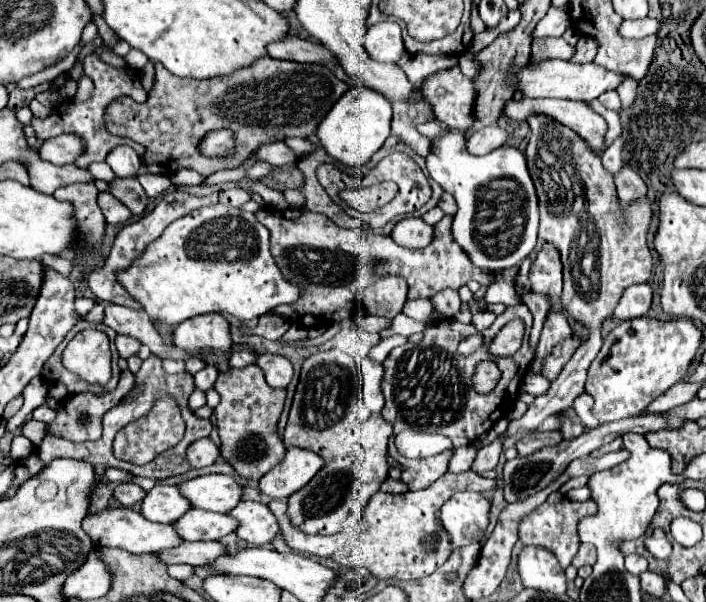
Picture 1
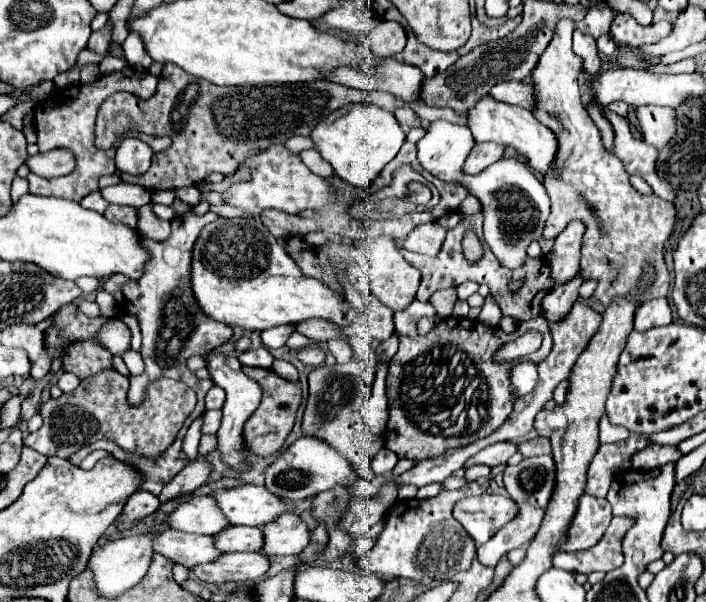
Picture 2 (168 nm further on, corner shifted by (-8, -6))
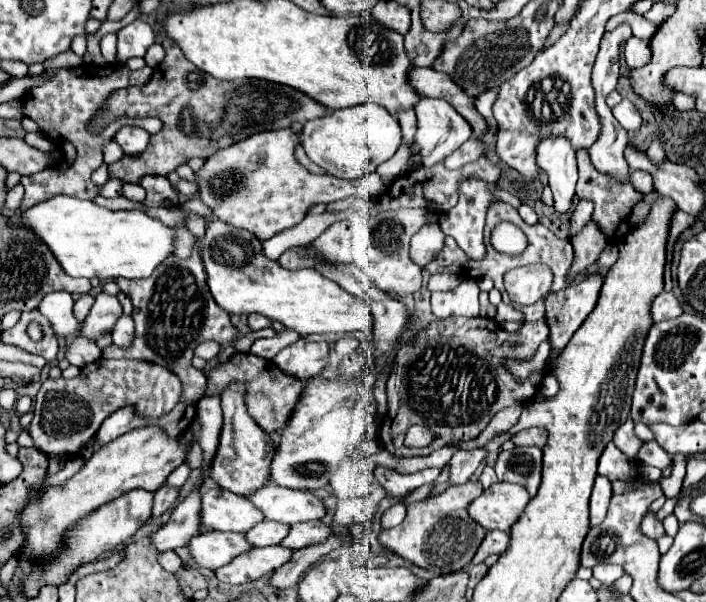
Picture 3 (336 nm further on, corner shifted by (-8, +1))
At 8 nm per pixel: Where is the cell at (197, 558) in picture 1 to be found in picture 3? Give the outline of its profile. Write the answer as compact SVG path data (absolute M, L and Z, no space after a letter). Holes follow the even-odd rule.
M282 545L276 547L260 547L252 549L236 559L232 559L228 565L220 567L216 571L216 577L224 583L250 583L264 575L274 573L280 565L288 563L292 559L292 549L286 549Z

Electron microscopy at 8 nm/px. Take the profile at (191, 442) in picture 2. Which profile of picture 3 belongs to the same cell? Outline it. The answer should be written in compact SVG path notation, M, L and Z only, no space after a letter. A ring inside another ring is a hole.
M182 463L182 465L166 479L166 485L168 485L168 487L182 487L184 481L188 479L188 475L190 475L190 469L188 469L186 463Z

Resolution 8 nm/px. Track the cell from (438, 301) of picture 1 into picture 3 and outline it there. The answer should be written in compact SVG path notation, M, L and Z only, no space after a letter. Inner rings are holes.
M436 273L430 277L428 289L430 291L448 291L448 289L454 289L458 283L460 283L460 277L452 275L452 273Z

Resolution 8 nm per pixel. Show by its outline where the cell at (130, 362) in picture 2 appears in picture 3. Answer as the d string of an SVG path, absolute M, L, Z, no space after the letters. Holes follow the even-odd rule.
M120 315L120 319L116 321L114 329L112 329L112 339L114 339L114 345L128 345L128 341L132 341L132 333L134 333L134 321L130 315Z

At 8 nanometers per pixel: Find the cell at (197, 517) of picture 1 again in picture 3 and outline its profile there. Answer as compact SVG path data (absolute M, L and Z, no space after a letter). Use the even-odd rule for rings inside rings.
M262 521L260 525L252 527L246 533L246 537L248 541L252 541L254 547L268 547L268 545L278 545L288 533L290 533L290 525L276 521Z

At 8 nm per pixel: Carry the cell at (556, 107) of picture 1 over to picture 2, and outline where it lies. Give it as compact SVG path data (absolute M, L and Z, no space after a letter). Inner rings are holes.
M598 106L606 120L612 126L614 132L614 154L622 160L624 170L628 174L636 174L640 178L644 178L656 196L664 198L664 200L674 200L674 192L672 188L668 188L668 184L664 180L658 178L656 170L654 170L654 162L656 162L656 148L646 144L644 140L636 140L630 132L630 124L626 118L614 114L612 110L608 110L608 106Z

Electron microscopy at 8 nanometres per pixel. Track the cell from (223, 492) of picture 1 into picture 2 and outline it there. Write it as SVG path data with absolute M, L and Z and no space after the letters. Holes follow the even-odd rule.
M254 484L218 488L210 496L216 500L230 524L262 526L288 510L278 496L272 496L264 486Z

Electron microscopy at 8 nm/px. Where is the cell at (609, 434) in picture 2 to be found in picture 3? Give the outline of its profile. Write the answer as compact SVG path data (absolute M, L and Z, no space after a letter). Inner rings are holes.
M628 419L628 421L614 433L614 445L616 445L622 453L626 453L630 459L636 457L638 449L642 447L642 441L634 435L634 423L632 423L632 419Z

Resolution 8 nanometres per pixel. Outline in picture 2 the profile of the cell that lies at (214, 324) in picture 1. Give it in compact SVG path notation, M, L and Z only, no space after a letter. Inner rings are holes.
M206 352L202 354L204 362L206 362L206 368L212 376L212 382L220 388L226 390L226 402L222 406L222 412L224 412L224 418L222 418L222 426L218 430L218 448L222 452L222 458L224 462L232 468L232 470L242 470L244 468L244 442L242 442L242 426L244 422L248 420L248 416L258 408L260 404L260 398L262 398L262 388L252 380L248 378L244 372L242 372L242 364L238 362L238 358L228 358L224 356L222 352Z

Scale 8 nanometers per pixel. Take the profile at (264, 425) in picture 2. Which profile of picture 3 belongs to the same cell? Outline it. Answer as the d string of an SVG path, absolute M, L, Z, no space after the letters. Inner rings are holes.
M234 353L226 363L216 365L208 373L208 385L206 385L206 397L222 395L223 390L232 382L242 382L246 387L246 409L248 415L268 433L282 429L288 421L288 413L292 411L292 405L296 397L300 397L300 385L302 381L290 375L284 375L272 361L260 359L250 353Z

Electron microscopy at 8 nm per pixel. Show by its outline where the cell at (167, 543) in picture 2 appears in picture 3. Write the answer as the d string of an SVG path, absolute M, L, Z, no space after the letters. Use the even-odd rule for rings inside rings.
M206 531L194 537L188 545L194 561L206 569L220 569L228 565L234 557L252 549L244 533L224 533L224 531Z

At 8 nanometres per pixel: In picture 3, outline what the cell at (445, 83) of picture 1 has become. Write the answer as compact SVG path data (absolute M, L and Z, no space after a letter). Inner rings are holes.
M564 137L540 141L538 149L538 161L542 171L548 173L548 185L554 195L554 209L560 215L570 217L572 213L572 201L574 201L574 189L578 179L576 169L576 153L572 153L572 145L564 141Z

